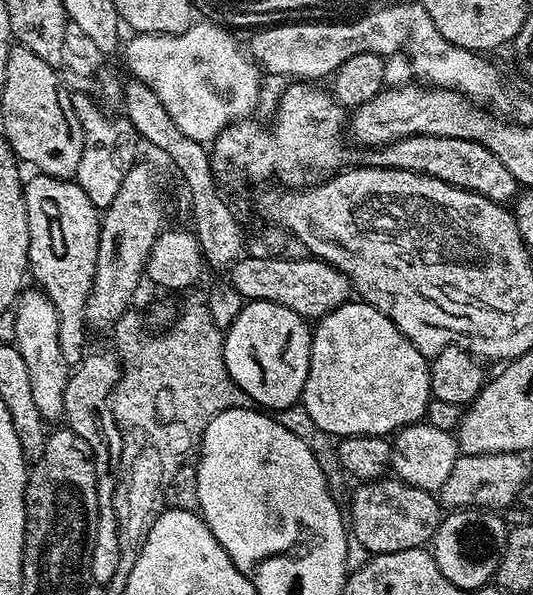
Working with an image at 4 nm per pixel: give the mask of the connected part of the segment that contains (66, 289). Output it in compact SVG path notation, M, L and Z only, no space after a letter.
M43 174L33 175L32 181L24 184L24 201L28 211L28 229L30 230L30 242L28 243L28 266L30 276L36 280L40 291L46 293L50 302L54 304L54 310L58 312L58 342L62 345L62 358L70 366L75 366L84 359L84 332L86 325L86 298L90 298L90 290L94 282L94 270L98 262L98 238L100 237L101 213L82 194L82 190L71 179L59 180L53 176Z

